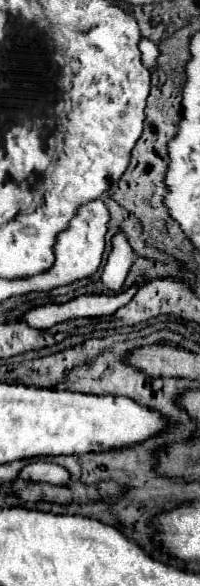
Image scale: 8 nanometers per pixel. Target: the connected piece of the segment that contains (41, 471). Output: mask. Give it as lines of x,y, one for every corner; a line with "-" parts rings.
34,461
28,463
20,473
18,479
30,481
30,483
52,483
52,485
66,485
70,479
70,473
56,465
56,463
46,463
46,461

